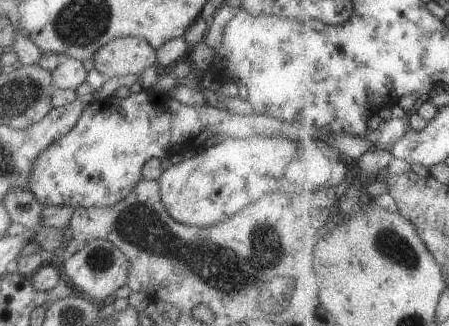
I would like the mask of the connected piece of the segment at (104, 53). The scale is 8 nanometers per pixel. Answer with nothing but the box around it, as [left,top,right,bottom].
[93,38,157,78]

